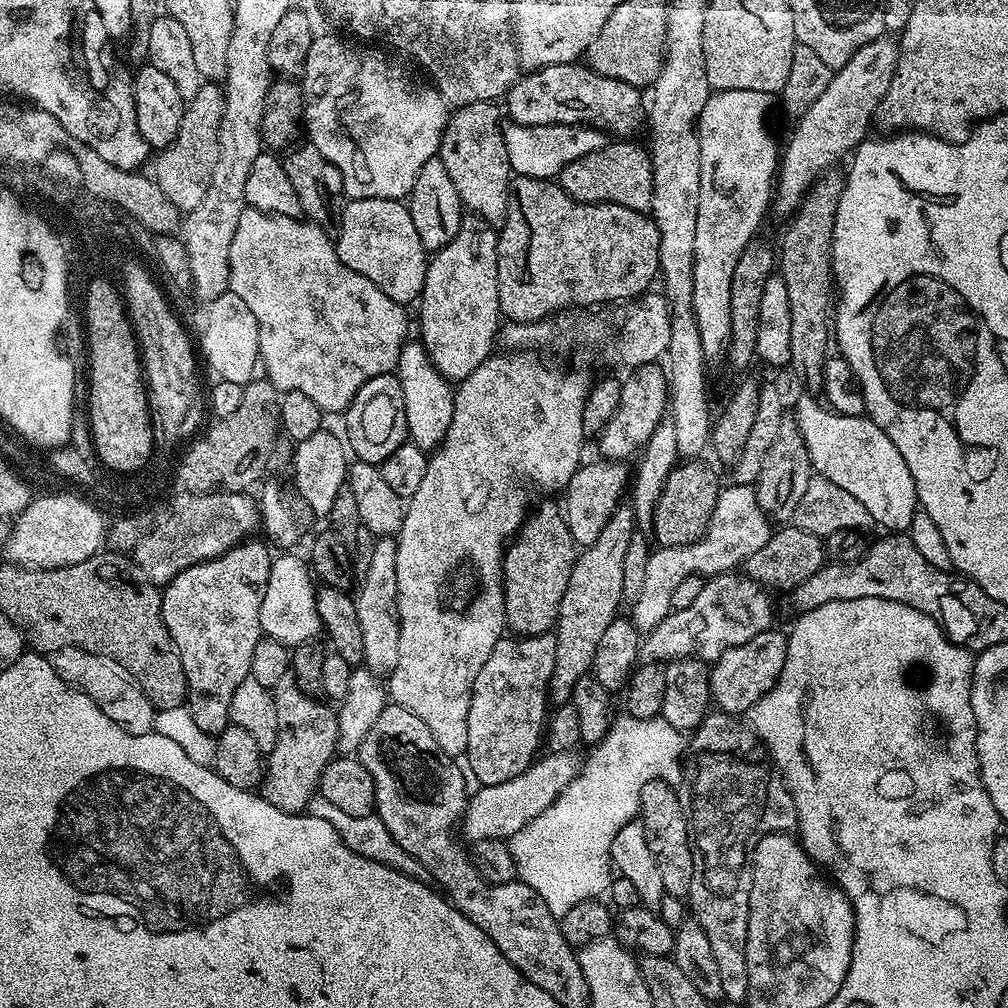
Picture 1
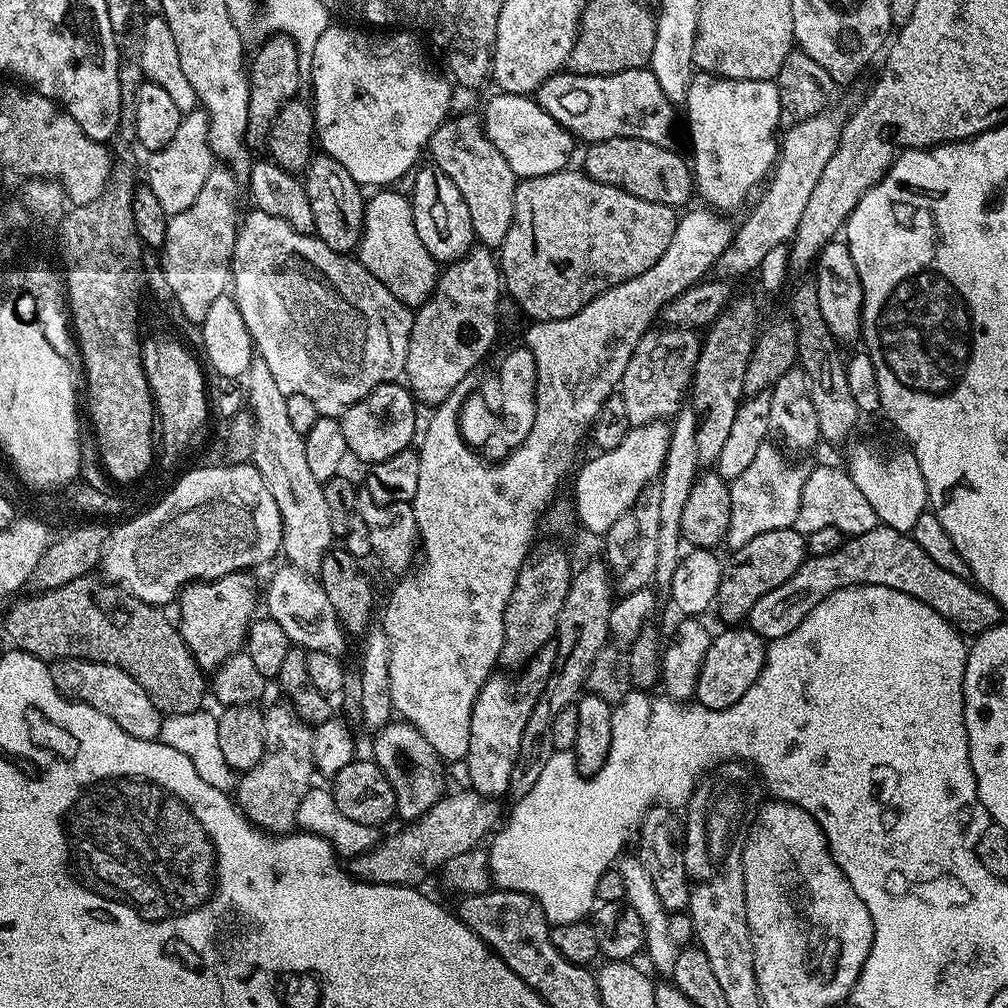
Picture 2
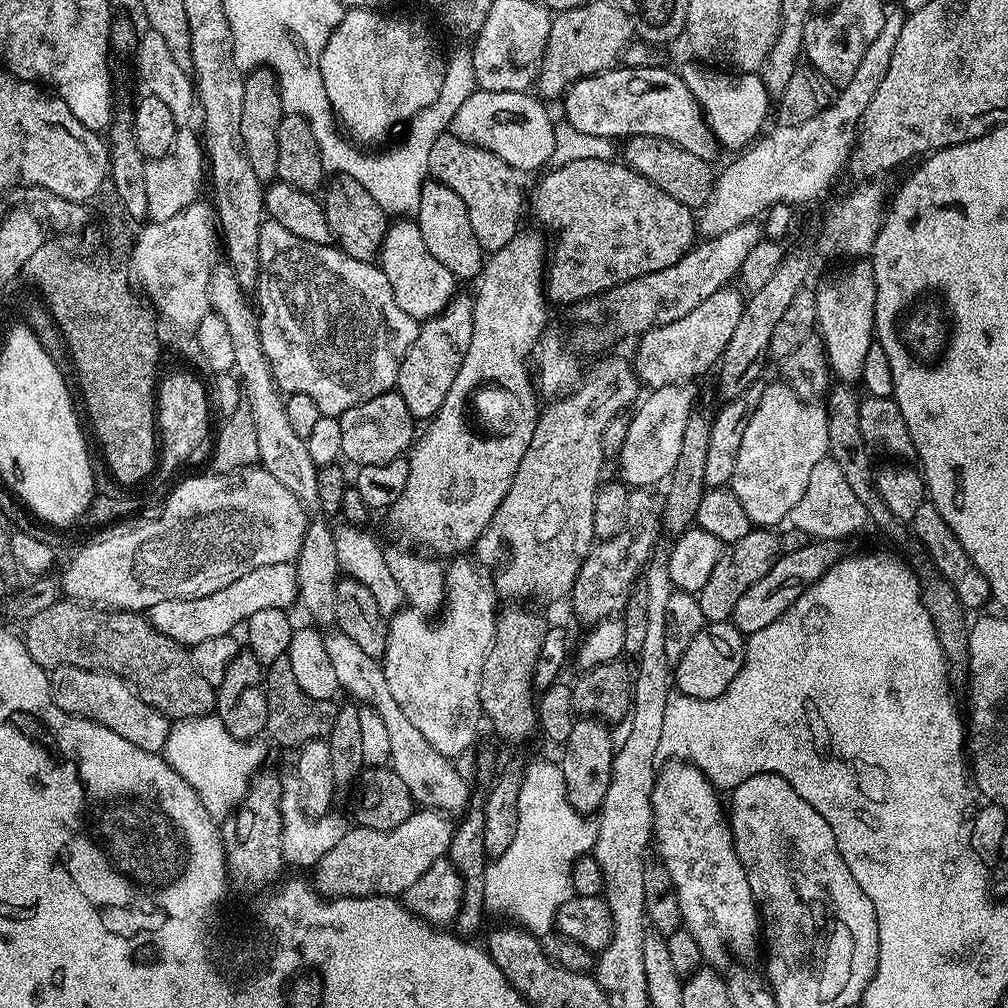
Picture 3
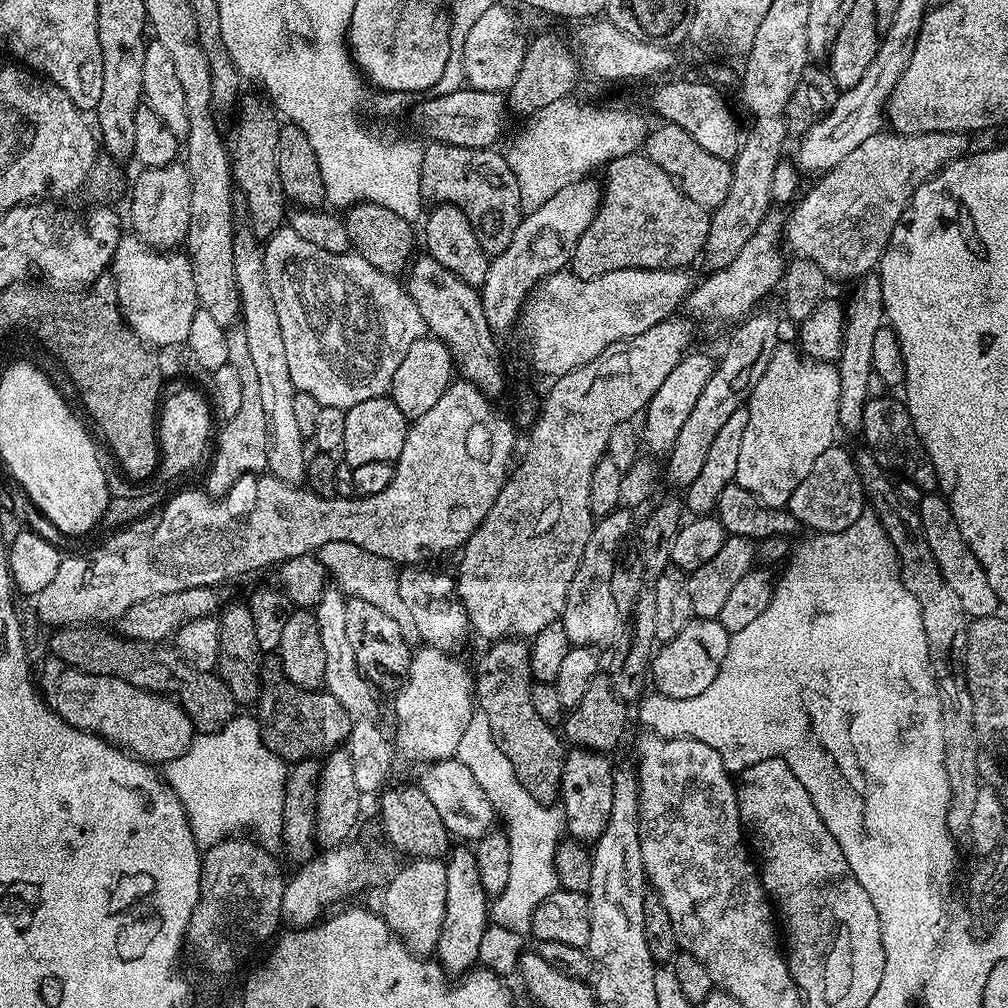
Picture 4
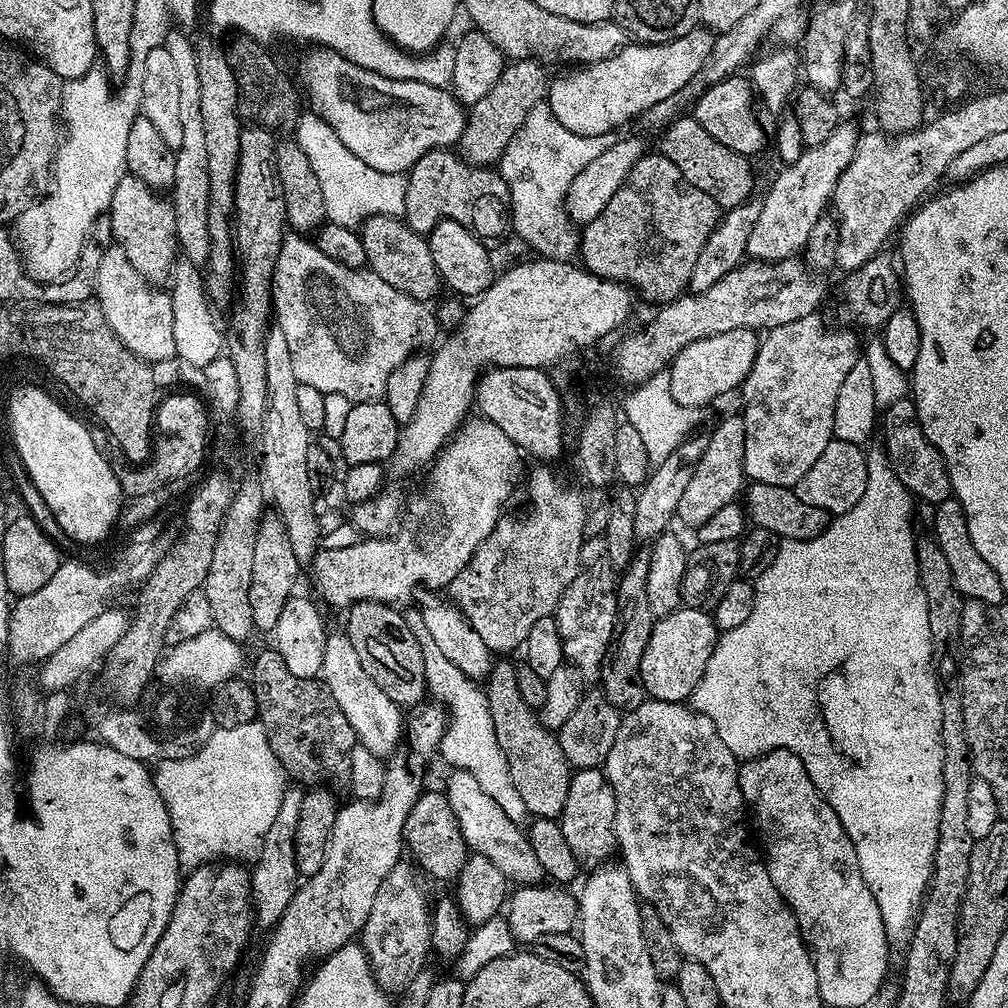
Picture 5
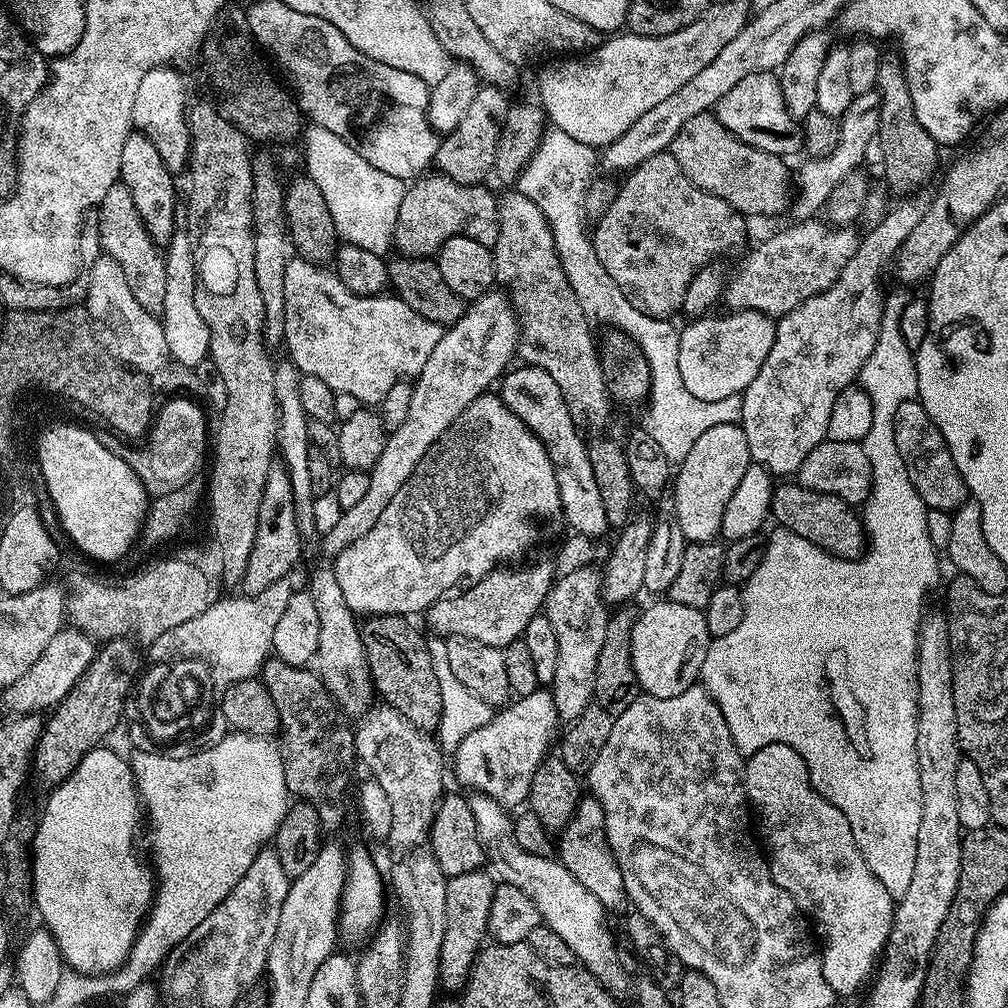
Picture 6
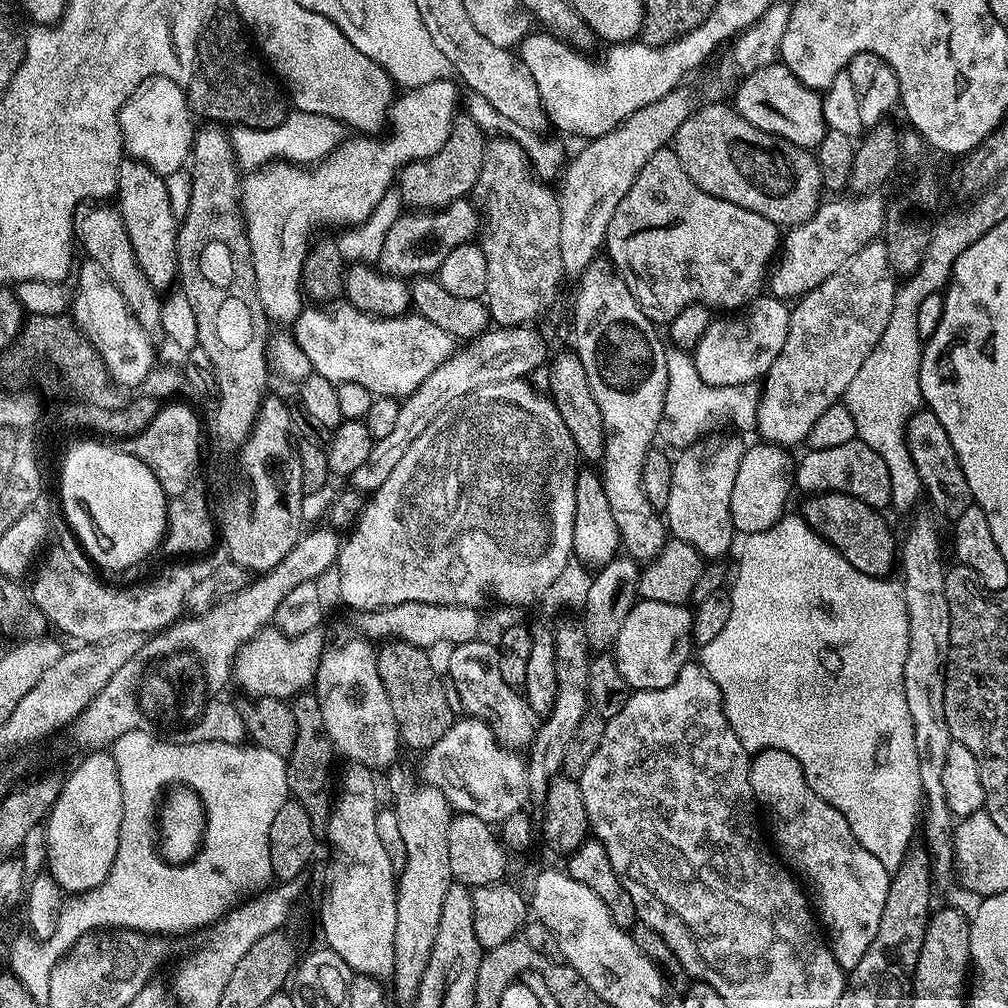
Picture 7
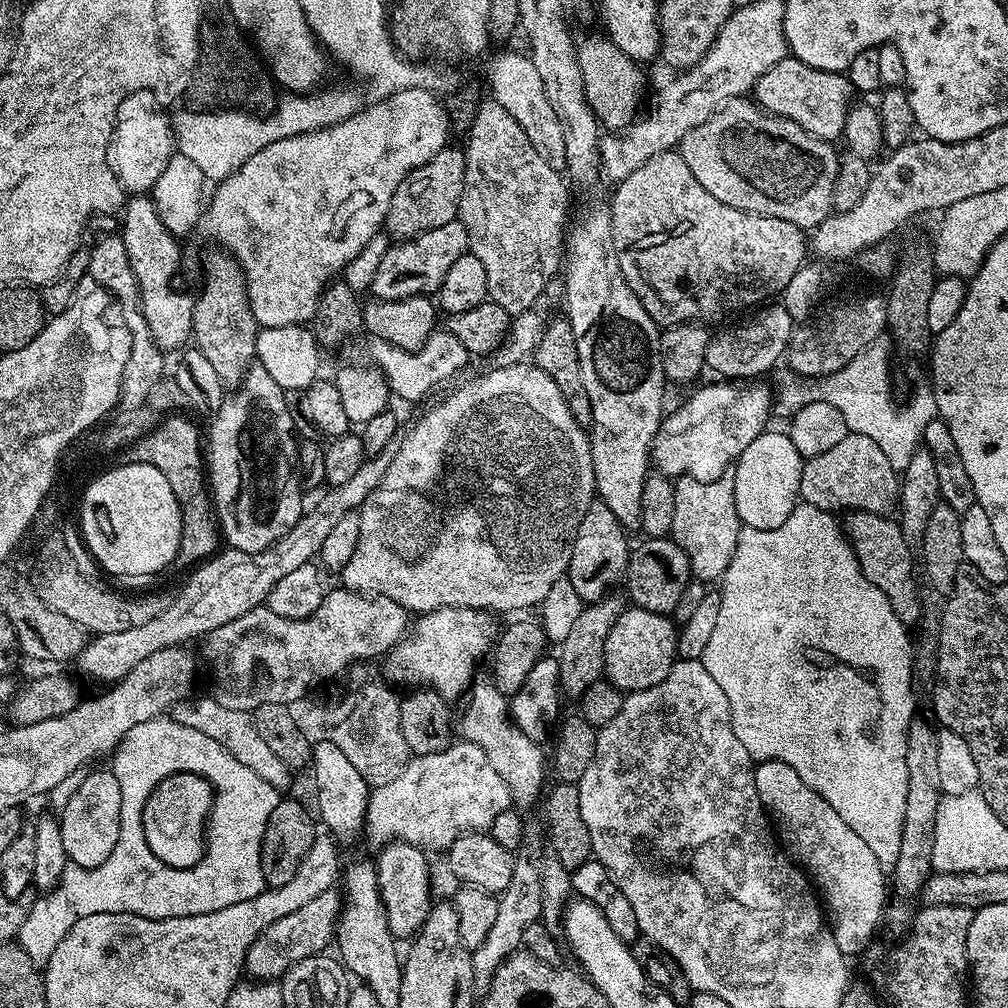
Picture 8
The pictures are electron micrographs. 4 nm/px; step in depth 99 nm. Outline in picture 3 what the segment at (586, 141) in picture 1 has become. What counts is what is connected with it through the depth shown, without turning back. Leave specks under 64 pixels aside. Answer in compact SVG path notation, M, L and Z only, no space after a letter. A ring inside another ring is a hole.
M477 90L458 106L450 125L451 135L479 148L488 148L502 162L516 169L517 173L543 169L555 154L555 134L550 130L548 116L544 112L532 112L532 100L528 92L482 92Z

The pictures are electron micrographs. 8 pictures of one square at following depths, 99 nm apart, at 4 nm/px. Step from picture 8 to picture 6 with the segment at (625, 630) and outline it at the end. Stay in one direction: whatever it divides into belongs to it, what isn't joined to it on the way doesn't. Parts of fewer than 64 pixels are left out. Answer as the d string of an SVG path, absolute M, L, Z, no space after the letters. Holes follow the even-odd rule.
M660 598L636 617L630 634L630 658L641 693L654 698L674 698L699 681L710 643L703 611Z

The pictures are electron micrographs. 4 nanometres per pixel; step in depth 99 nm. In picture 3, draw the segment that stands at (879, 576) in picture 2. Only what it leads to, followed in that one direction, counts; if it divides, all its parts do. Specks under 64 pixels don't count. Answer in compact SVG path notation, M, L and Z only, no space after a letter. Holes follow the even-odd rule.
M816 540L798 550L777 556L774 566L770 566L770 570L766 570L766 574L762 574L762 578L758 578L758 582L754 582L754 586L750 586L742 598L738 598L730 623L738 631L751 634L764 630L770 626L770 622L782 618L794 601L814 582L818 582L822 574L826 574L828 567L841 555L840 548L842 544L839 540Z

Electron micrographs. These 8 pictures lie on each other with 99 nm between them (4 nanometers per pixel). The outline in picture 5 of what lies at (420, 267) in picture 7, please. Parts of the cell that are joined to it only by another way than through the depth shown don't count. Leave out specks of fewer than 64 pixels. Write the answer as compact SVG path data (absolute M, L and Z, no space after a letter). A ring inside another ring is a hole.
M446 148L424 152L406 173L406 206L404 223L415 232L427 234L443 220L465 224L485 242L509 235L512 222L510 190L499 171L488 166L468 164L463 156Z

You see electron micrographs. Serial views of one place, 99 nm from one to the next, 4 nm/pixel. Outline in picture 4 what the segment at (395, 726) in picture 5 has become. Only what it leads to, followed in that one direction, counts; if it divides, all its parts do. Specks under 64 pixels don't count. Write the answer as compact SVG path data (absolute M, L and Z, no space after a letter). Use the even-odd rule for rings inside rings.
M336 586L325 587L314 605L314 615L318 622L318 634L322 634L322 647L326 654L324 688L330 694L334 694L334 698L338 698L338 702L342 702L342 706L346 706L348 712L360 718L367 717L375 710L376 700L372 697L373 689L354 658L354 646L350 643L350 637L346 635L346 597L344 593Z

